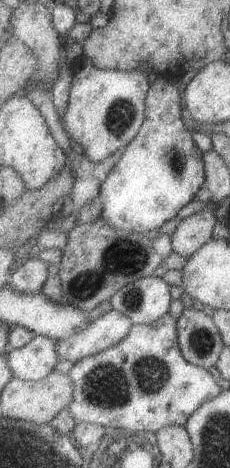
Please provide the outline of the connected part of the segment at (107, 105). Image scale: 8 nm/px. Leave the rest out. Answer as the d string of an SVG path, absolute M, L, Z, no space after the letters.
M84 52L68 63L69 73L73 76L69 105L62 119L69 134L86 150L96 163L106 161L114 156L118 150L127 148L138 137L140 130L147 121L148 98L152 89L149 75L142 70L113 71L96 67L94 60Z

